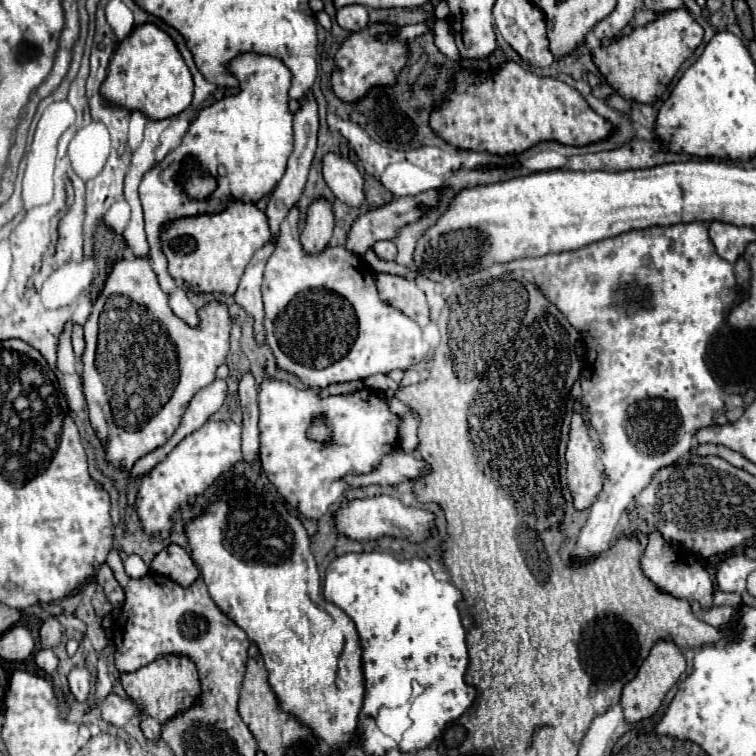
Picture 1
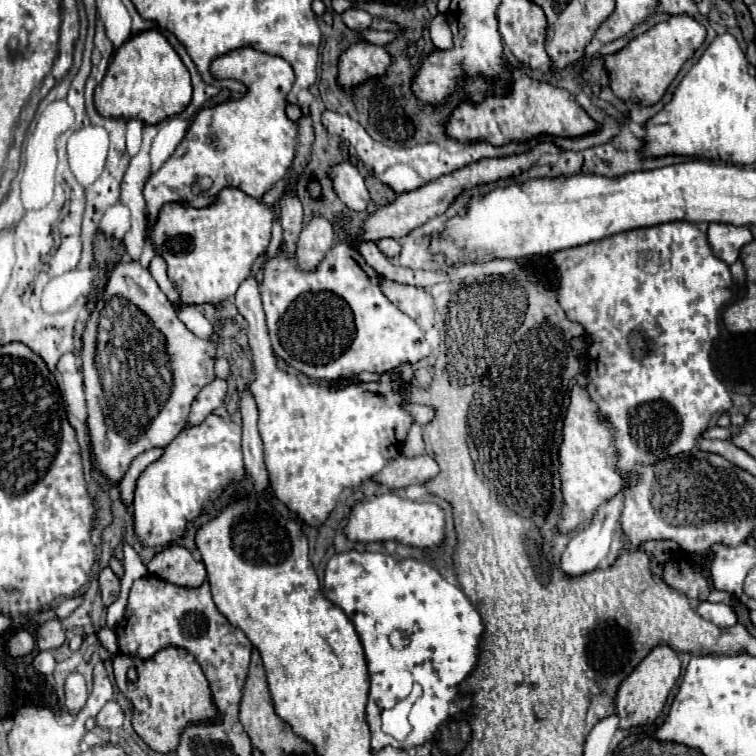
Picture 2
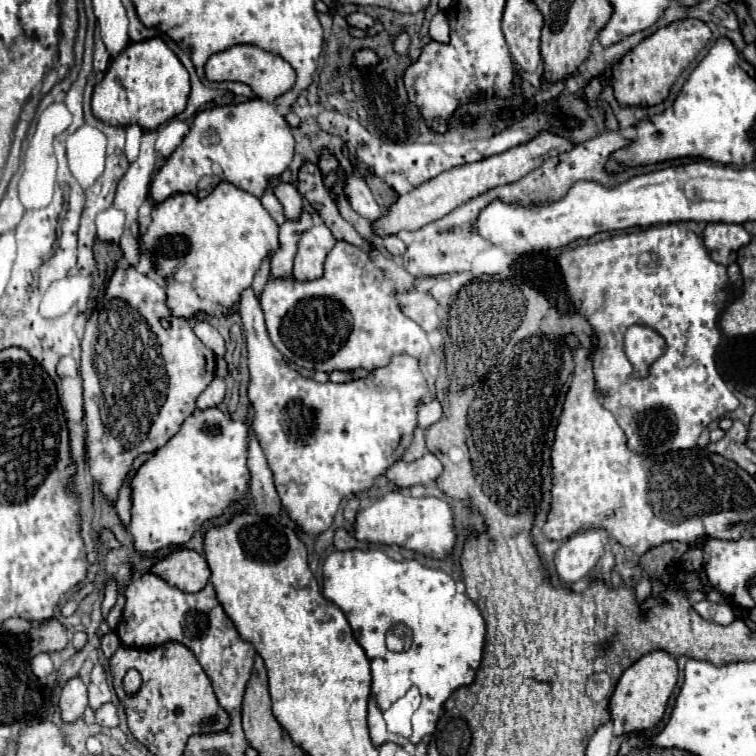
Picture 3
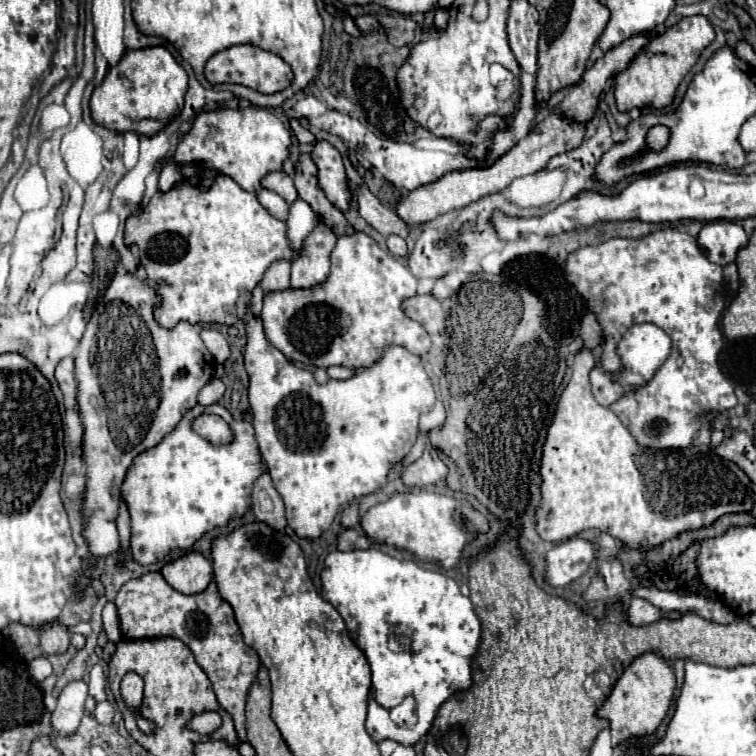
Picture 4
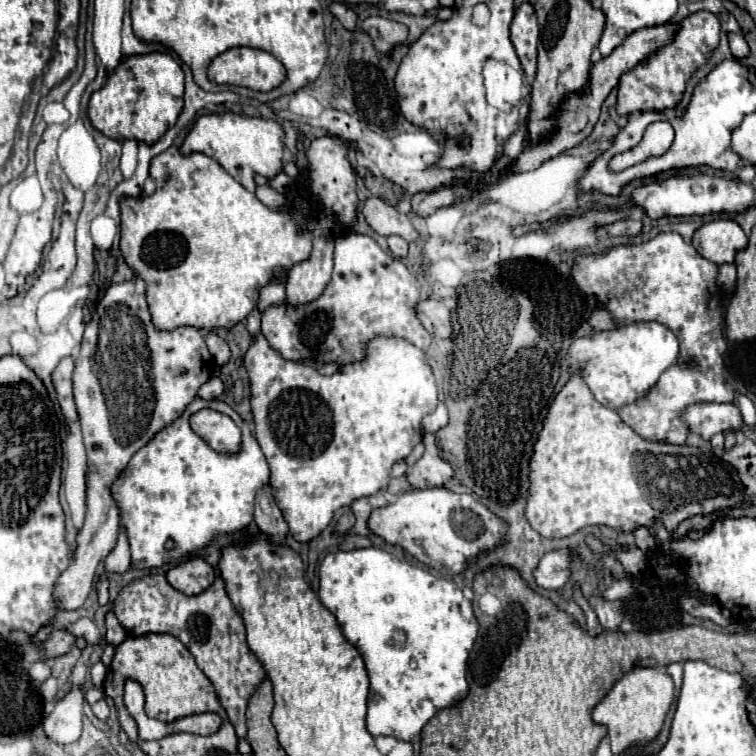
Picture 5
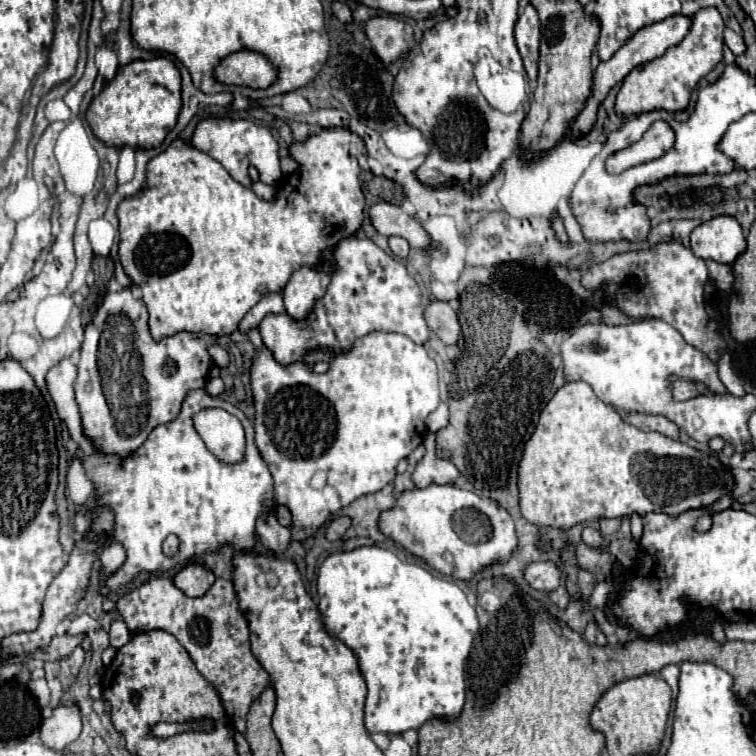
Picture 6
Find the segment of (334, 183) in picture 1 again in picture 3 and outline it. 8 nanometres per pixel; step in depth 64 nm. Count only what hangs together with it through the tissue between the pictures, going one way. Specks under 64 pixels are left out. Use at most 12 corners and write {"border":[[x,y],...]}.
{"border":[[346,172],[344,196],[354,212],[374,222],[384,214],[362,176]]}

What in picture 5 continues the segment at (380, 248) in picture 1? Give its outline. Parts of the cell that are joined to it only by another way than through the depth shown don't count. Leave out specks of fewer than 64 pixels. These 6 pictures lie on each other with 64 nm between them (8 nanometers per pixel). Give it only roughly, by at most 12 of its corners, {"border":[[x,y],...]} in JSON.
{"border":[[388,236],[388,246],[396,258],[408,254],[408,242]]}

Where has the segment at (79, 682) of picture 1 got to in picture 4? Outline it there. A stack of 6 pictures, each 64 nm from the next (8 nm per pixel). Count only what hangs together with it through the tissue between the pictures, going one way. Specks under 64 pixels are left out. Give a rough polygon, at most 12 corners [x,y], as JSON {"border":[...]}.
{"border":[[82,680],[70,682],[58,696],[52,728],[72,734],[88,698]]}

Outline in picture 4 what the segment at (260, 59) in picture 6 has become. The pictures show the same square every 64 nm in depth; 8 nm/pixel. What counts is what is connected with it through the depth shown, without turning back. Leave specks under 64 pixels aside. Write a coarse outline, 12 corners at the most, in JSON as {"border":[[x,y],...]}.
{"border":[[250,44],[206,64],[208,82],[234,82],[262,94],[292,84],[292,68]]}

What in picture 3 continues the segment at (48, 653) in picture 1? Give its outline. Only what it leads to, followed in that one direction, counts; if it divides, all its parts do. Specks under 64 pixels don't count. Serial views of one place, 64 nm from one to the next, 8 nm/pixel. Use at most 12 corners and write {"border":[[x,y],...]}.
{"border":[[36,654],[30,662],[38,678],[54,672],[50,654]]}

